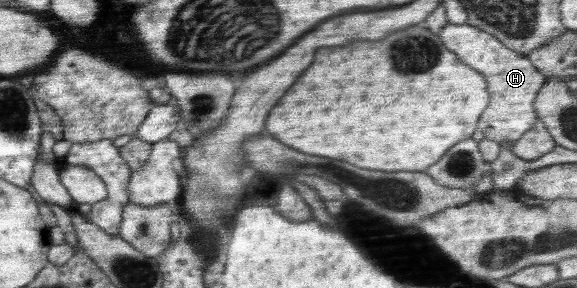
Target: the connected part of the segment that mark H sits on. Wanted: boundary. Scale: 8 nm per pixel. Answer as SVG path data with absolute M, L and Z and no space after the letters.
M448 23L437 35L448 50L458 54L464 64L480 72L486 79L490 101L476 124L476 128L484 134L485 140L497 143L516 142L524 137L528 130L538 125L539 119L533 103L546 77L532 64L528 56L510 50L491 34L468 23Z

